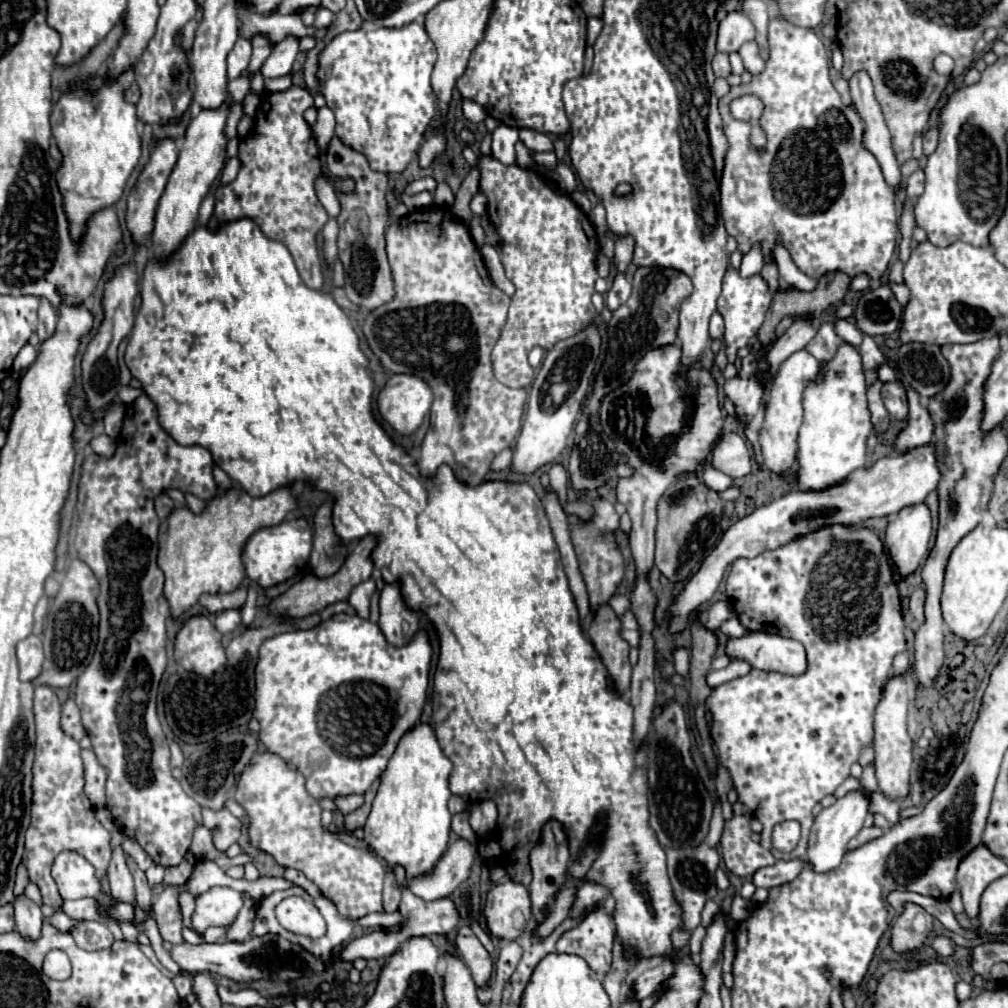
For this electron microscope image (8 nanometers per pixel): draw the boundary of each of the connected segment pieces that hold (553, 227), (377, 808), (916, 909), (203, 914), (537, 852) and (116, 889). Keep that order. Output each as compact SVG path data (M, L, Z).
M480 155L478 167L480 187L488 197L488 217L502 241L502 265L506 269L506 277L516 287L508 311L508 321L500 333L498 343L492 349L492 369L494 377L502 385L514 389L530 389L536 375L536 371L528 363L530 349L538 345L548 351L552 349L552 345L556 345L556 341L564 341L564 337L580 333L580 329L586 329L594 321L596 309L590 299L594 293L594 281L598 279L596 231L586 213L582 213L568 195L558 193L546 175L518 165L502 165L492 155Z
M416 725L402 737L396 753L382 773L378 795L364 825L364 841L392 869L398 865L404 867L408 881L432 873L436 861L448 847L452 819L448 811L450 771L452 763L444 757L432 727Z
M904 903L904 911L892 923L892 947L894 951L912 951L924 945L932 931L934 917L916 903Z
M210 889L196 897L196 909L192 913L192 927L198 937L204 937L204 931L210 925L228 925L236 919L244 901L234 889Z
M550 819L540 833L540 841L530 851L530 869L532 869L532 881L528 885L530 899L532 899L532 913L536 921L542 921L544 907L552 901L554 893L564 885L568 877L568 863L570 863L570 839L564 825L556 819Z
M112 831L112 861L108 867L108 885L110 885L110 893L114 897L116 903L130 903L134 907L136 913L136 925L140 925L146 919L146 913L136 905L136 897L134 897L134 881L132 875L126 867L126 855L120 849L122 843L122 833L120 831Z

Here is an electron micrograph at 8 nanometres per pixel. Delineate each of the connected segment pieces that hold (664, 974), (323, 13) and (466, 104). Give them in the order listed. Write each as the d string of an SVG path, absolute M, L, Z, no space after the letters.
M674 957L643 958L632 971L636 971L636 979L632 981L634 997L646 999L674 977Z
M318 7L314 27L316 27L316 29L326 29L326 27L332 23L332 19L334 19L334 13L332 13L330 9L326 9L326 7Z
M464 99L462 101L462 109L464 109L464 117L470 119L470 121L474 121L474 123L480 123L480 121L486 119L484 107L480 103L472 101L472 99Z

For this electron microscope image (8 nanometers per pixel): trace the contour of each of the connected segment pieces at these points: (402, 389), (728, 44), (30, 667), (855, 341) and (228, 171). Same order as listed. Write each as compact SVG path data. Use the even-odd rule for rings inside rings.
M392 375L378 395L378 413L400 437L412 435L432 405L428 383L414 375Z
M732 11L720 21L718 41L716 41L718 51L724 51L724 53L738 51L744 43L754 41L754 35L756 31L752 21L748 21L748 17L742 11Z
M28 635L16 645L18 655L18 667L20 667L20 681L32 681L40 675L44 651L42 651L42 639L38 635Z
M838 319L836 321L836 333L852 347L858 347L862 343L862 333L860 329L856 329L856 325L848 323L846 319Z
M238 157L228 159L228 163L226 163L224 171L222 171L222 181L220 181L220 183L230 183L230 181L238 175L240 169L242 169L242 161L240 161Z

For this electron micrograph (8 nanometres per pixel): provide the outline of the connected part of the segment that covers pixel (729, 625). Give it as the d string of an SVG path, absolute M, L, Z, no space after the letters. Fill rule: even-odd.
M732 617L732 619L724 621L724 623L722 623L722 627L720 627L720 631L722 631L724 635L728 635L728 637L742 637L742 635L746 635L746 633L748 633L748 631L740 625L740 621L738 621L736 617Z

